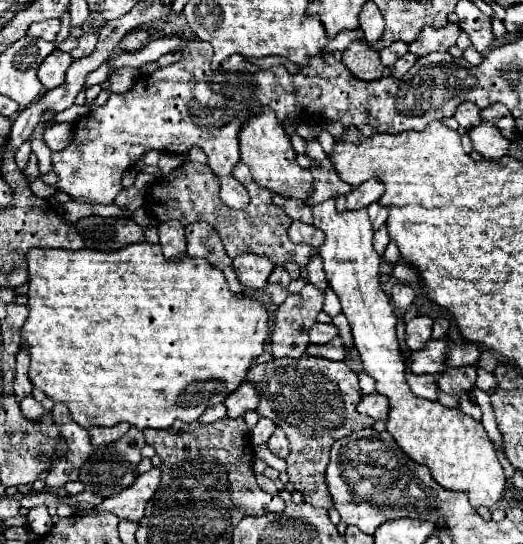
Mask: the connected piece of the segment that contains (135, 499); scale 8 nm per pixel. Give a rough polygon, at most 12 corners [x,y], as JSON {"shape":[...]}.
{"shape":[[161,470],[139,474],[99,508],[137,522],[161,484]]}

